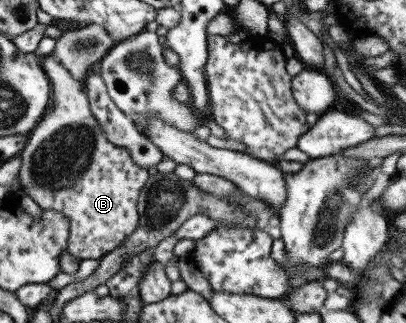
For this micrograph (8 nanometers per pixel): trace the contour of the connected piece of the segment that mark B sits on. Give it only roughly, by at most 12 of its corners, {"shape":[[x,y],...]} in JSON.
{"shape":[[40,56],[52,100],[19,182],[101,260],[139,223],[148,171],[112,144],[82,81]]}

